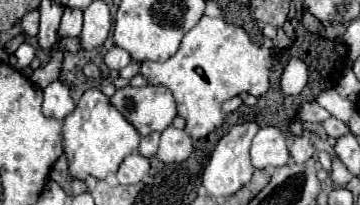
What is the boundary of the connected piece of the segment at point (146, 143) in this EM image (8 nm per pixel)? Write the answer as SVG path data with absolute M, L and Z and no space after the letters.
M151 133L151 135L147 135L147 137L141 139L139 153L143 157L153 157L157 153L157 147L159 147L159 133Z

